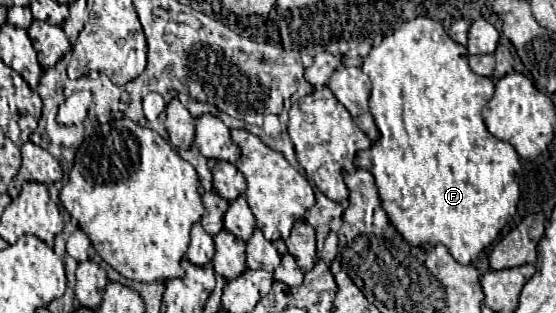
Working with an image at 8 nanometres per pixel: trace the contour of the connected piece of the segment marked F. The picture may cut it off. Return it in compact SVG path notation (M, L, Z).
M428 16L411 19L383 37L365 57L363 73L373 83L369 107L381 131L381 137L369 149L369 171L379 189L381 209L409 245L423 247L425 251L445 245L457 263L471 265L515 215L521 193L517 183L521 163L515 147L495 139L481 117L483 107L493 97L493 81L477 77L469 69L467 49L451 41L443 25Z

